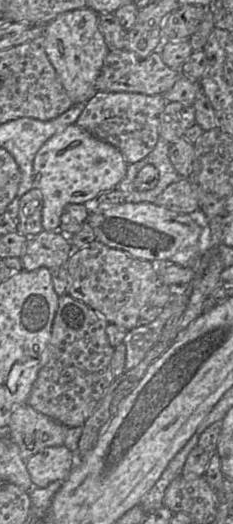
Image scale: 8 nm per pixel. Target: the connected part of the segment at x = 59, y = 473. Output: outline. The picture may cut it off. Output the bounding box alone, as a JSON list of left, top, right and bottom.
[26,445,76,488]

